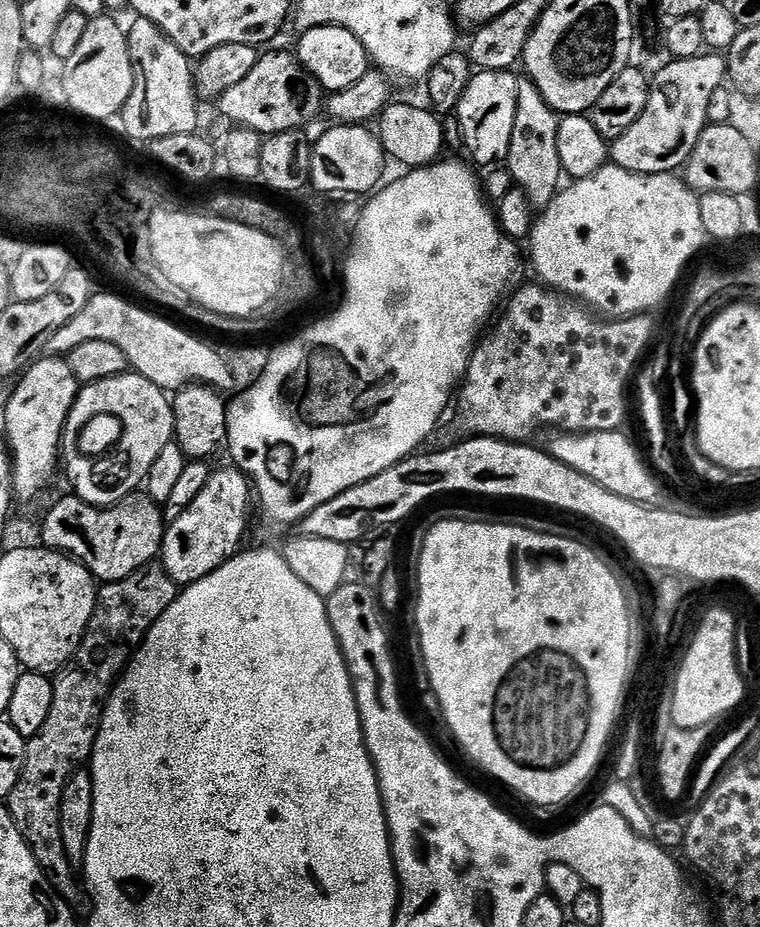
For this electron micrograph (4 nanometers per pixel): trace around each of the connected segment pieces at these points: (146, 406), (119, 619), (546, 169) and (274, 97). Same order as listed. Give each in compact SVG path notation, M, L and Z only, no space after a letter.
M131 370L114 378L102 378L81 387L72 413L68 415L68 423L91 422L95 416L113 416L124 427L124 432L119 433L118 439L124 444L128 468L132 468L132 476L128 476L128 480L137 480L143 485L158 454L162 454L162 450L166 450L166 446L174 440L174 414L169 393Z
M159 562L144 564L134 574L130 574L121 580L113 580L105 583L97 591L94 614L88 623L88 630L80 640L76 648L76 655L55 673L52 685L54 686L54 703L50 705L50 715L38 730L27 741L24 754L24 769L14 786L14 790L6 798L6 807L12 816L14 826L24 835L24 840L30 846L38 866L43 870L44 877L49 885L58 893L60 899L70 905L79 905L82 900L82 888L78 883L78 876L72 873L73 861L69 860L66 850L62 846L62 834L60 833L60 807L62 806L62 790L68 779L72 777L74 766L89 759L93 748L97 747L96 735L102 732L100 719L104 713L104 706L109 696L112 695L113 687L120 679L123 671L132 659L132 653L139 648L144 641L144 635L162 618L162 614L174 602L178 595L178 585L166 574L164 565Z
M527 78L518 79L518 114L514 114L514 134L510 134L510 150L506 157L506 169L512 176L513 185L515 185L519 191L523 192L525 198L528 199L528 203L536 210L543 210L547 207L548 203L556 197L557 192L559 192L562 187L562 169L560 167L560 159L558 158L558 126L560 125L560 121L561 117L558 113L548 105L546 98L542 98L538 86L534 86L531 80Z
M268 50L272 52L268 52L259 57L256 61L256 65L254 66L254 70L250 70L250 74L246 74L246 78L242 78L242 82L238 82L238 86L230 86L230 90L226 90L222 93L218 98L218 105L220 104L220 112L225 116L228 120L233 120L231 123L233 125L239 126L241 128L249 128L250 130L254 130L255 132L259 132L261 137L267 138L273 136L274 134L278 134L279 132L295 132L297 130L307 129L309 126L308 123L311 122L312 119L315 118L316 115L321 115L322 105L325 103L326 96L320 87L320 83L318 83L315 78L313 78L310 73L302 67L300 61L296 59L295 55L291 51L288 50Z

